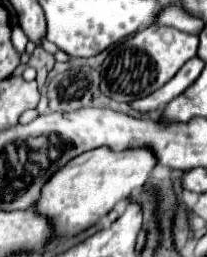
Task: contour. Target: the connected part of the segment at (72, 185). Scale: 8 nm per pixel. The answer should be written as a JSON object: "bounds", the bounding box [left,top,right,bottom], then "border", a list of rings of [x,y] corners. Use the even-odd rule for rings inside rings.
{"bounds":[37,146,157,238],"border":[[[107,146],[89,150],[81,156],[75,156],[53,174],[53,178],[43,186],[37,212],[55,220],[59,238],[73,236],[91,226],[97,218],[105,216],[119,200],[127,200],[139,186],[143,186],[149,180],[155,164],[157,158],[147,146],[127,148],[121,152],[107,150]]]}

